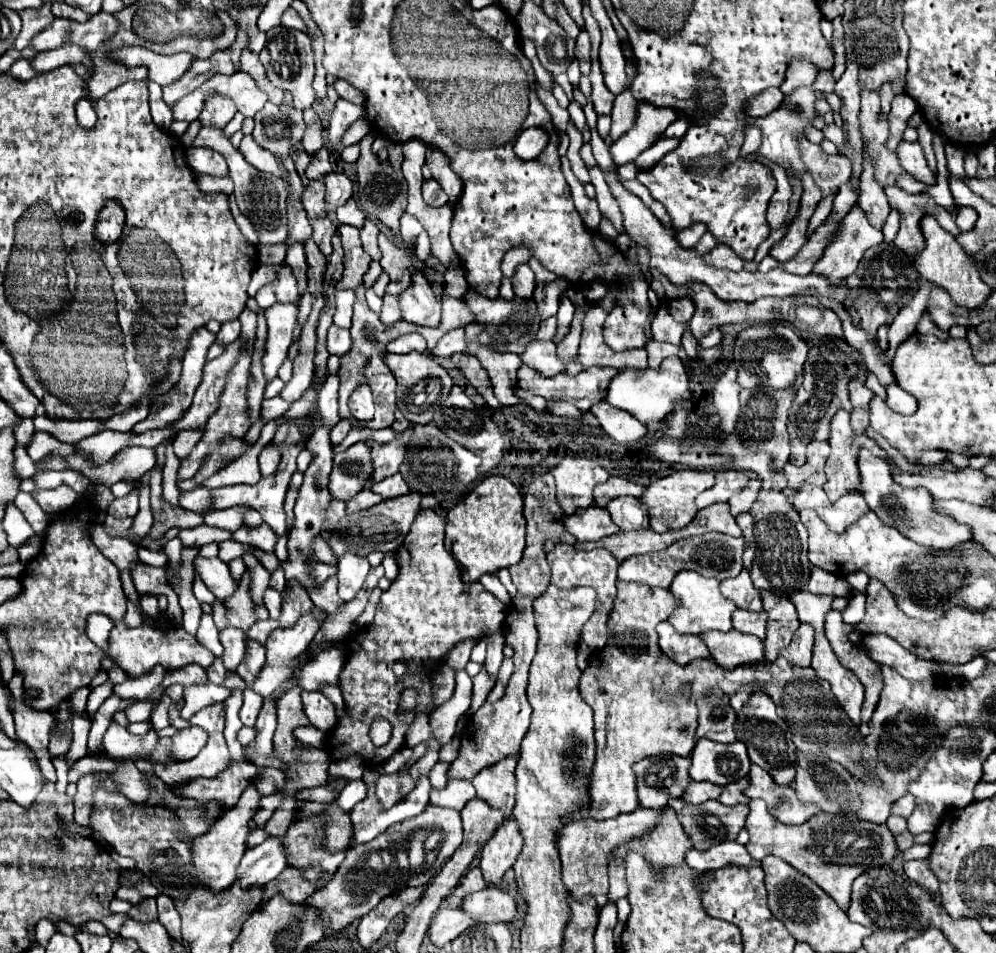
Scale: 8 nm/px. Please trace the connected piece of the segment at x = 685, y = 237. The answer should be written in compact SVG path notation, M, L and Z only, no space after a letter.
M695 223L695 225L691 225L689 229L685 229L685 231L679 231L679 235L677 235L677 239L679 239L679 243L683 245L683 247L687 247L687 249L691 249L699 239L701 239L701 235L707 231L707 227L703 227L701 223Z

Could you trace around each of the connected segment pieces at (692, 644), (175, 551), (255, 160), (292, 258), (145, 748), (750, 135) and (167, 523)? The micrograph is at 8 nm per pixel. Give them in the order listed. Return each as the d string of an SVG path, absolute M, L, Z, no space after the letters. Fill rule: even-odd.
M669 621L657 625L661 651L677 665L687 665L697 659L707 659L709 651L699 635L681 635Z
M171 539L171 541L163 543L161 549L165 551L167 557L175 557L175 559L179 559L179 553L181 553L181 549L183 549L183 543L181 543L179 539Z
M245 135L245 137L243 137L239 151L241 151L243 157L245 157L253 167L257 167L259 171L269 173L269 175L277 175L277 177L281 175L281 169L279 169L279 161L277 161L277 157L273 157L271 151L259 147L251 135Z
M289 243L285 263L287 263L287 265L293 269L293 275L297 277L297 283L299 283L299 299L301 299L301 297L303 297L303 293L307 291L305 253L303 253L303 245L301 245L301 243Z
M113 719L109 723L109 729L103 737L103 745L107 749L109 755L113 755L115 759L117 757L129 757L133 759L133 755L141 753L141 755L147 755L155 745L157 745L157 733L151 731L147 733L145 737L139 737L139 735L131 735L125 727L117 725Z
M747 127L745 129L745 141L741 145L741 155L747 157L747 155L753 155L761 145L761 131L757 127Z
M157 469L151 479L151 513L153 513L153 527L151 527L151 535L155 541L161 541L165 537L165 533L173 527L177 529L193 529L204 523L203 515L193 513L193 511L185 511L177 505L165 503L163 501L163 471Z

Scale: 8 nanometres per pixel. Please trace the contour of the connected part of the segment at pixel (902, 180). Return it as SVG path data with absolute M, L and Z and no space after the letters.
M899 175L899 181L897 181L897 185L903 189L903 191L907 191L907 193L923 193L925 189L927 189L927 185L925 183L921 183L921 181L917 181L917 179L913 179L911 175Z

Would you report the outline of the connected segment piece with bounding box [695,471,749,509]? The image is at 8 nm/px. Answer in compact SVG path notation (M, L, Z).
M719 471L715 473L715 485L703 491L695 503L699 509L709 507L713 503L727 503L735 493L739 493L749 481L749 475L743 471Z

